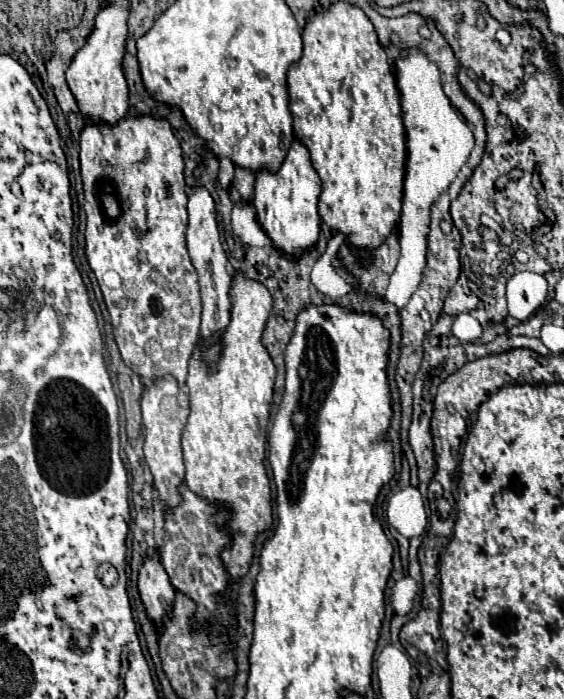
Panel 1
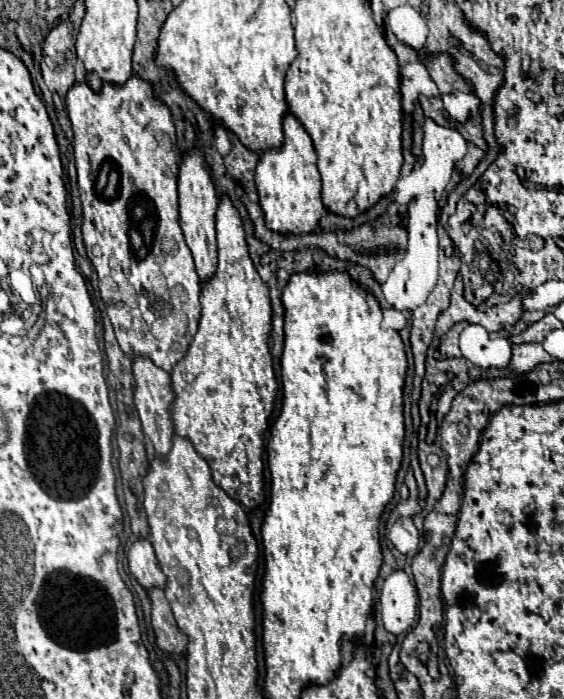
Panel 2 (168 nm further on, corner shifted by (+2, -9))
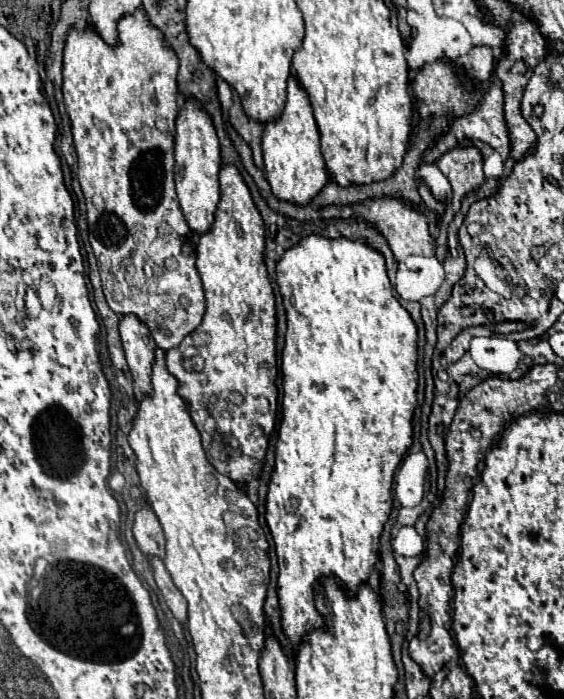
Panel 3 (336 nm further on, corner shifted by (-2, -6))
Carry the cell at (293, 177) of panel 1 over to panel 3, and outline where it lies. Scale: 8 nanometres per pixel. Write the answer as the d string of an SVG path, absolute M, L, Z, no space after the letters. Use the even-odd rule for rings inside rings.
M294 72L288 78L288 98L282 114L264 124L262 152L264 152L266 180L270 182L274 196L280 200L288 200L304 206L328 182L328 170L320 152L320 136L312 114L312 106L306 90L298 84Z

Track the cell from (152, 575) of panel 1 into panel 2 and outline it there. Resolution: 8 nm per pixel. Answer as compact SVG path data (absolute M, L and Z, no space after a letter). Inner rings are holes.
M146 539L136 541L130 551L128 551L128 565L130 565L130 573L136 577L136 581L146 589L154 589L154 587L166 587L166 575L162 573L152 543Z

